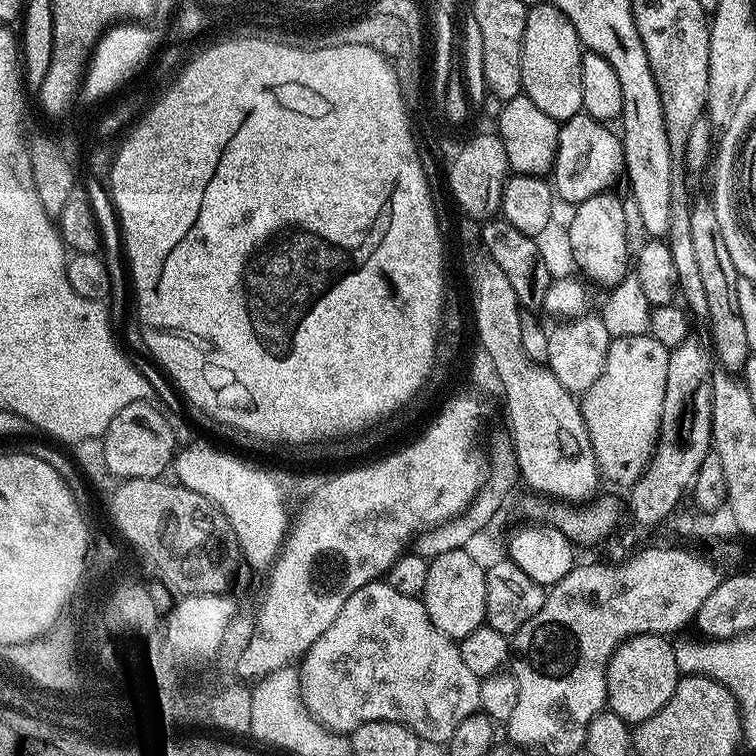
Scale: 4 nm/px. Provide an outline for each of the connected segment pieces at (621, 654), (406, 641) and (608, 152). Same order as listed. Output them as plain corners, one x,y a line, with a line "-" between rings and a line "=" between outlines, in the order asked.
652,632
631,636
619,644
608,663
607,707
629,726
641,724
646,718
658,714
666,702
670,702
681,675
676,649
668,636
656,636
=
383,579
371,580
346,598
346,606
330,622
330,630
304,653
302,665
302,695
309,711
338,734
350,734
366,722
389,720
406,725
421,741
443,745
464,718
481,711
481,677
470,674
466,662
462,662
459,643
430,622
421,597
402,594
=
581,110
574,118
560,124
558,134
558,150
556,165
550,173
554,192
568,206
575,206
586,198
605,190
615,189
625,175
624,145
621,137
611,132
609,125
603,120
596,120

